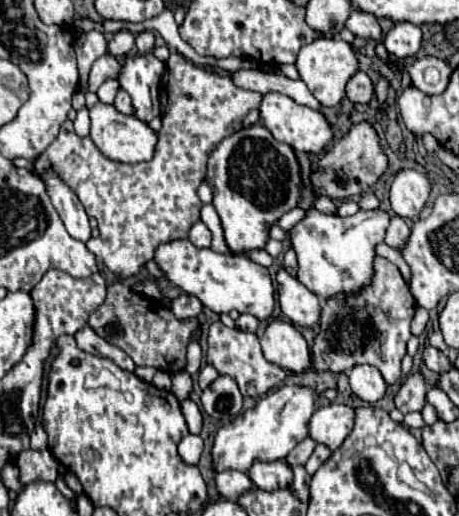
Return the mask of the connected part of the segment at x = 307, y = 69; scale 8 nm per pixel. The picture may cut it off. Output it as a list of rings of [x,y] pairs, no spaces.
[[[319,38],[307,46],[303,46],[297,54],[295,68],[299,72],[299,78],[307,84],[311,94],[321,102],[321,106],[337,106],[345,98],[345,84],[359,70],[357,58],[347,42],[341,38]]]

